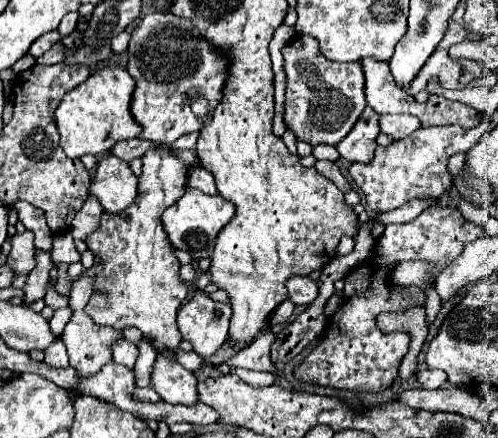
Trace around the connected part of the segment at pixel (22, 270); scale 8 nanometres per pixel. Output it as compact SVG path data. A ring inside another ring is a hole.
M25 230L23 234L15 234L11 240L13 248L7 256L7 266L13 270L15 276L29 274L35 266L35 246L33 246L33 232Z

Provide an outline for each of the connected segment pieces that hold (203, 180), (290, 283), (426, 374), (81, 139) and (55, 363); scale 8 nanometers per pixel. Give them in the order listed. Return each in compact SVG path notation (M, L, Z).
M195 170L189 176L189 188L197 188L205 194L217 194L217 186L215 186L215 176L209 174L207 170Z
M293 276L287 280L287 292L293 304L309 306L319 294L319 286L309 276Z
M423 370L423 372L417 372L415 378L423 390L437 390L447 380L445 372L441 370Z
M103 68L67 92L55 110L55 118L61 134L61 148L69 158L81 158L85 154L103 156L109 154L109 148L119 140L137 138L141 134L141 124L137 124L131 114L133 88L135 82L125 68Z
M57 340L53 346L49 346L45 350L45 364L53 366L53 368L67 368L69 366L69 356L67 356L65 344L61 340Z

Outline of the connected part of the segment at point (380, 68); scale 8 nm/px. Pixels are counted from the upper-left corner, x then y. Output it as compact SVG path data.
M365 58L361 62L365 72L365 96L367 104L379 114L397 114L409 110L407 94L395 90L393 76L389 72L387 62L377 62L373 58Z

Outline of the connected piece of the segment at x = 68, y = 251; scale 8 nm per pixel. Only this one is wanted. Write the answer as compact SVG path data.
M69 232L65 234L57 234L55 240L53 240L53 260L55 260L55 266L59 262L65 262L65 264L73 264L73 262L79 262L81 260L81 254L77 252L75 244L73 244L73 238L69 236Z

